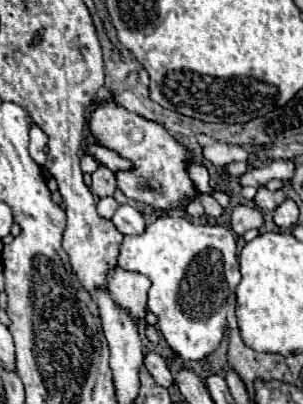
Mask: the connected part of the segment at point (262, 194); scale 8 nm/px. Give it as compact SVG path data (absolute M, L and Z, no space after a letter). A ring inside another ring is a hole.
M259 187L257 189L257 195L255 195L255 205L263 211L275 211L283 201L287 199L285 191L283 189L277 189L277 191L271 191L267 187Z

